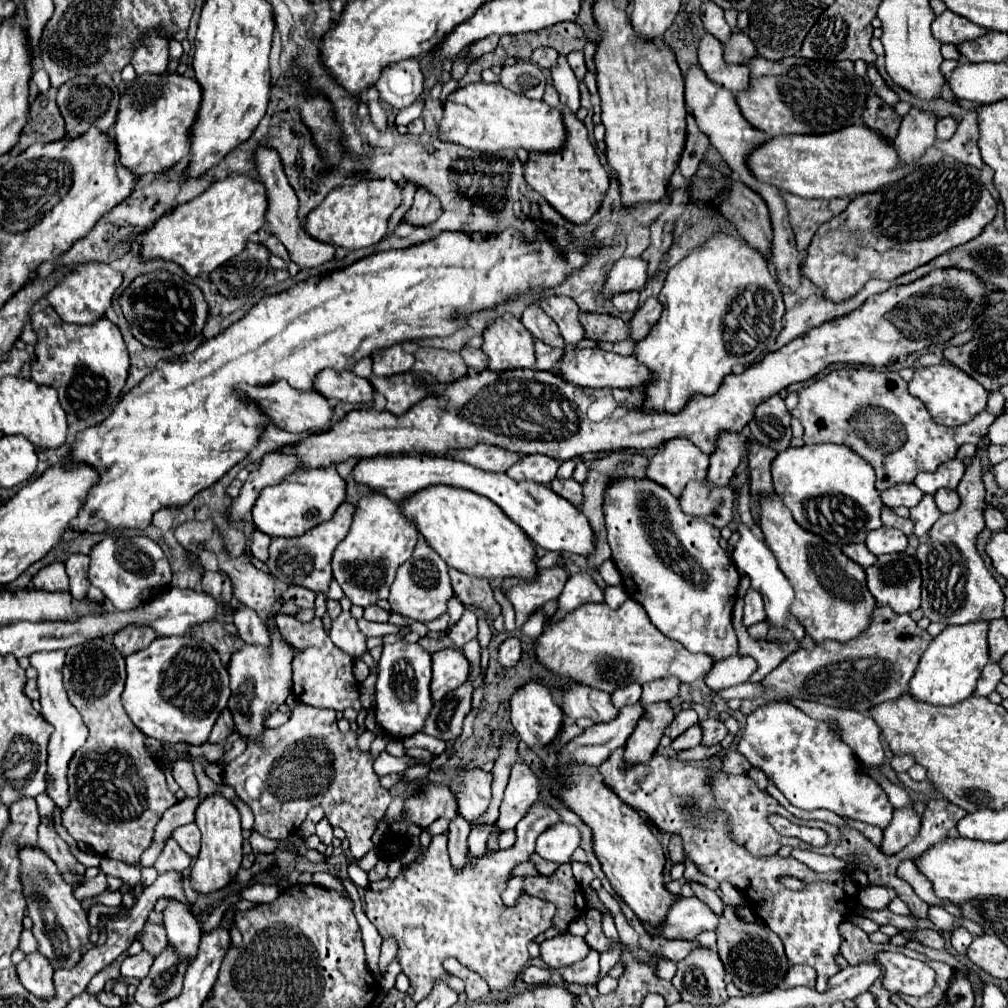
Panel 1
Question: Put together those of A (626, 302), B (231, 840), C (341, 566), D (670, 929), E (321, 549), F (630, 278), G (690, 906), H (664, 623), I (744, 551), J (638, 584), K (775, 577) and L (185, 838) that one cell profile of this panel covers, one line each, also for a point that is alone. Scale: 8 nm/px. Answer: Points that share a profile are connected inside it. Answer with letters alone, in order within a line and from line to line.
A
B
C
D G
E
F
H J
I K
L

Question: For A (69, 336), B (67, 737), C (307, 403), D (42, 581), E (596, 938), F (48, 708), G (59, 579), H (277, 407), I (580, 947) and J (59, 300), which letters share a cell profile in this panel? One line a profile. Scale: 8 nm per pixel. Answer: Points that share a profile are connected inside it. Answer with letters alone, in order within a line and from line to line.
A
B F
C H
D G
E
I
J

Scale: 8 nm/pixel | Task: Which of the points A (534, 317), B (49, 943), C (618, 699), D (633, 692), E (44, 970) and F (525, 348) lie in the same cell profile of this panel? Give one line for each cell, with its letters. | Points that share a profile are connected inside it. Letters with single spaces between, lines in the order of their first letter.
A
B
C D
E
F

